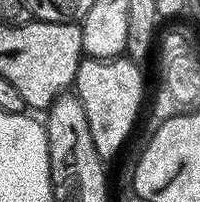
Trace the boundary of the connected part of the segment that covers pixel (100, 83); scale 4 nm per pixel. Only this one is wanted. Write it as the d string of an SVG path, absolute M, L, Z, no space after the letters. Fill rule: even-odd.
M131 57L89 58L81 61L74 93L80 99L86 112L86 120L90 124L90 136L94 136L94 148L98 148L98 156L111 160L124 146L124 141L132 134L136 126L136 117L140 114L140 105L145 105L144 74L136 66Z

